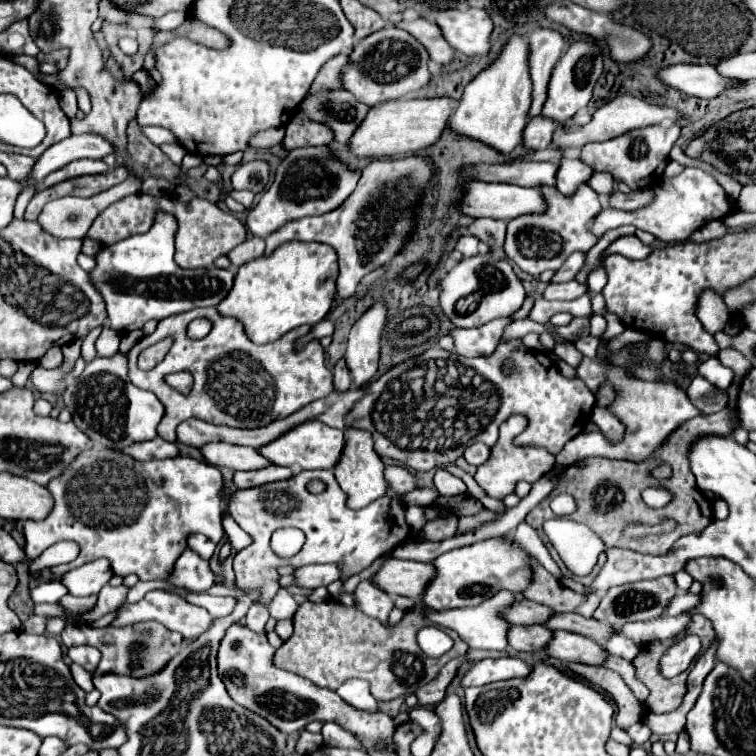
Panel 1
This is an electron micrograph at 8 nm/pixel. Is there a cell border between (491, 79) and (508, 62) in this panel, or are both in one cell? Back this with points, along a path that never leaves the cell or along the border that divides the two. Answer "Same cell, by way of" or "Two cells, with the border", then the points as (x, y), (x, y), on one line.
Same cell, by way of (500, 72)

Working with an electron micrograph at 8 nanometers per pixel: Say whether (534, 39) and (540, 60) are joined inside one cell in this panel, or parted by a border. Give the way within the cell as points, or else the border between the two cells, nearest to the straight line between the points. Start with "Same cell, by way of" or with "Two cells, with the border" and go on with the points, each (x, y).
Same cell, by way of (536, 50)

